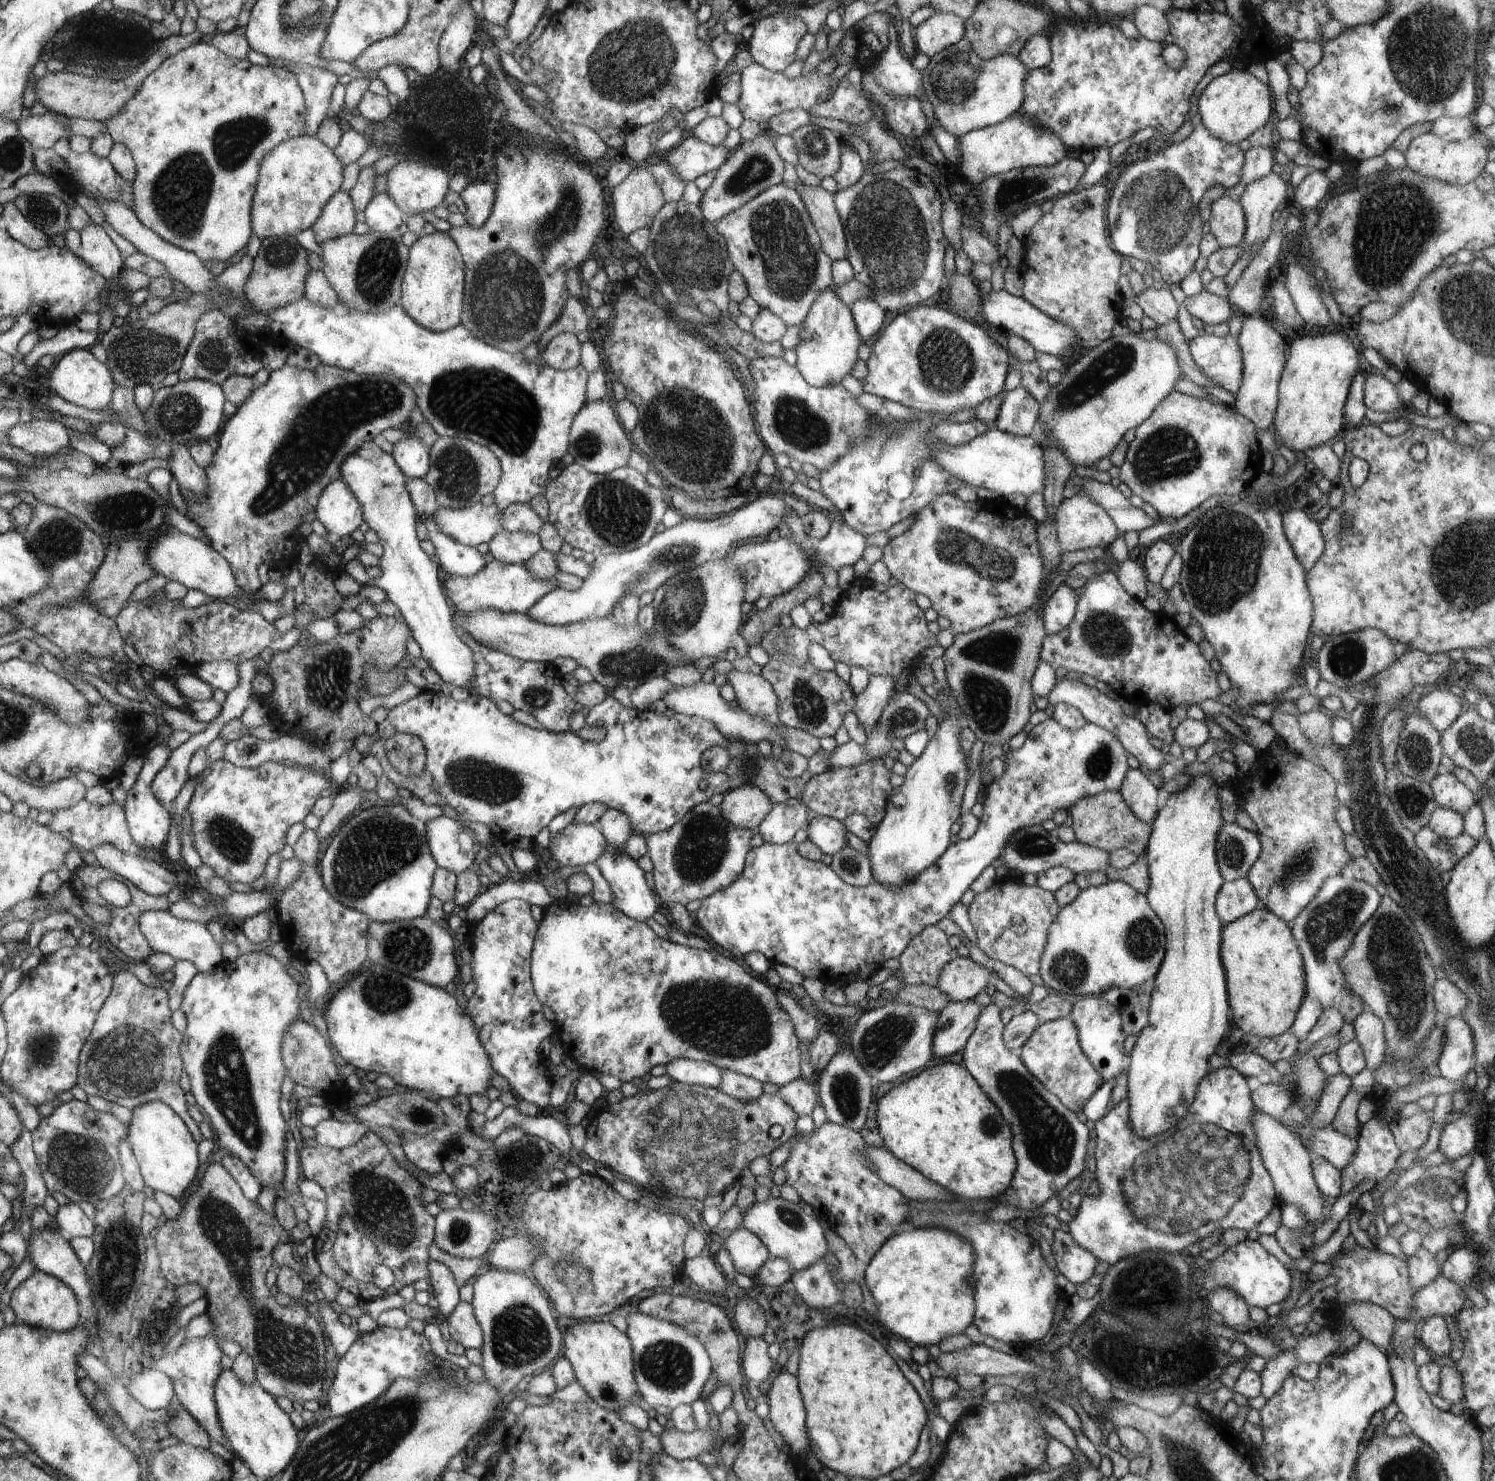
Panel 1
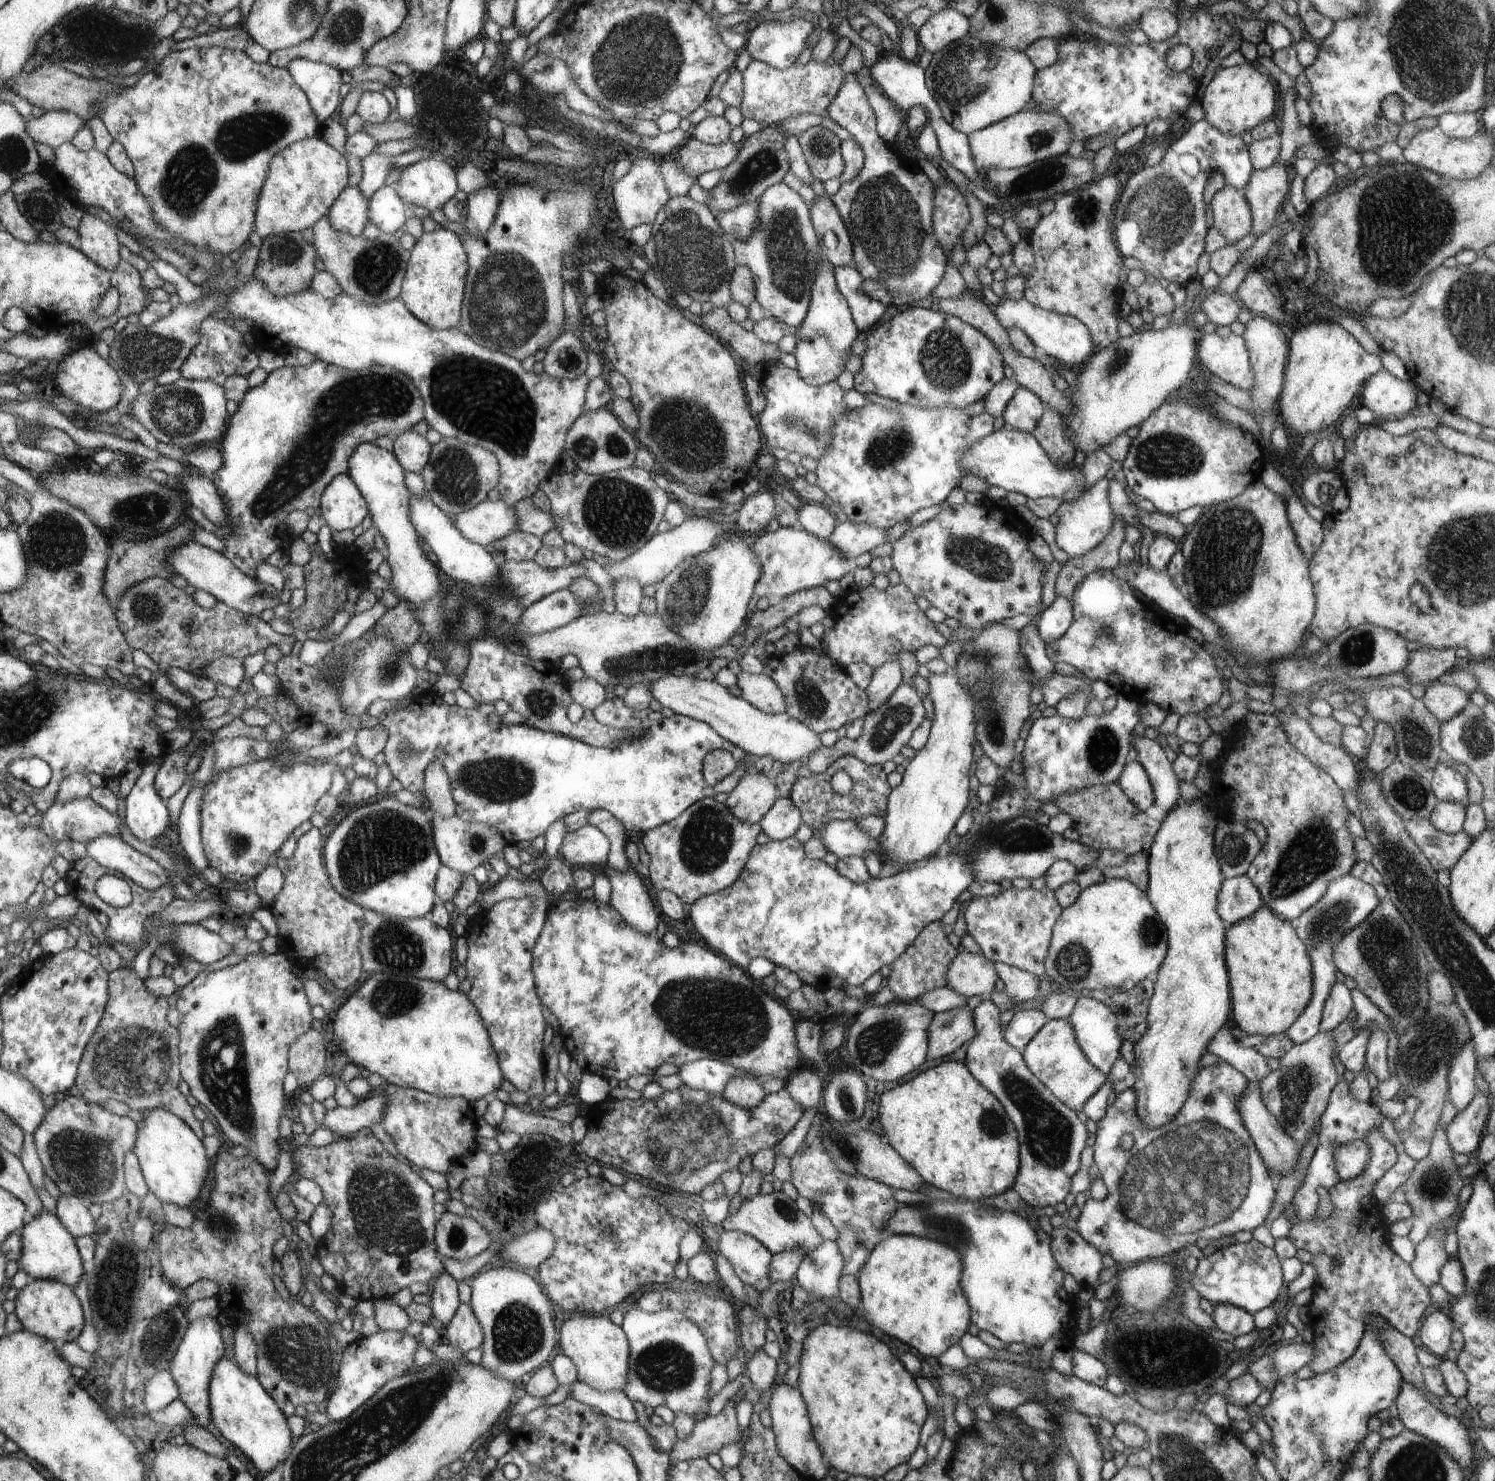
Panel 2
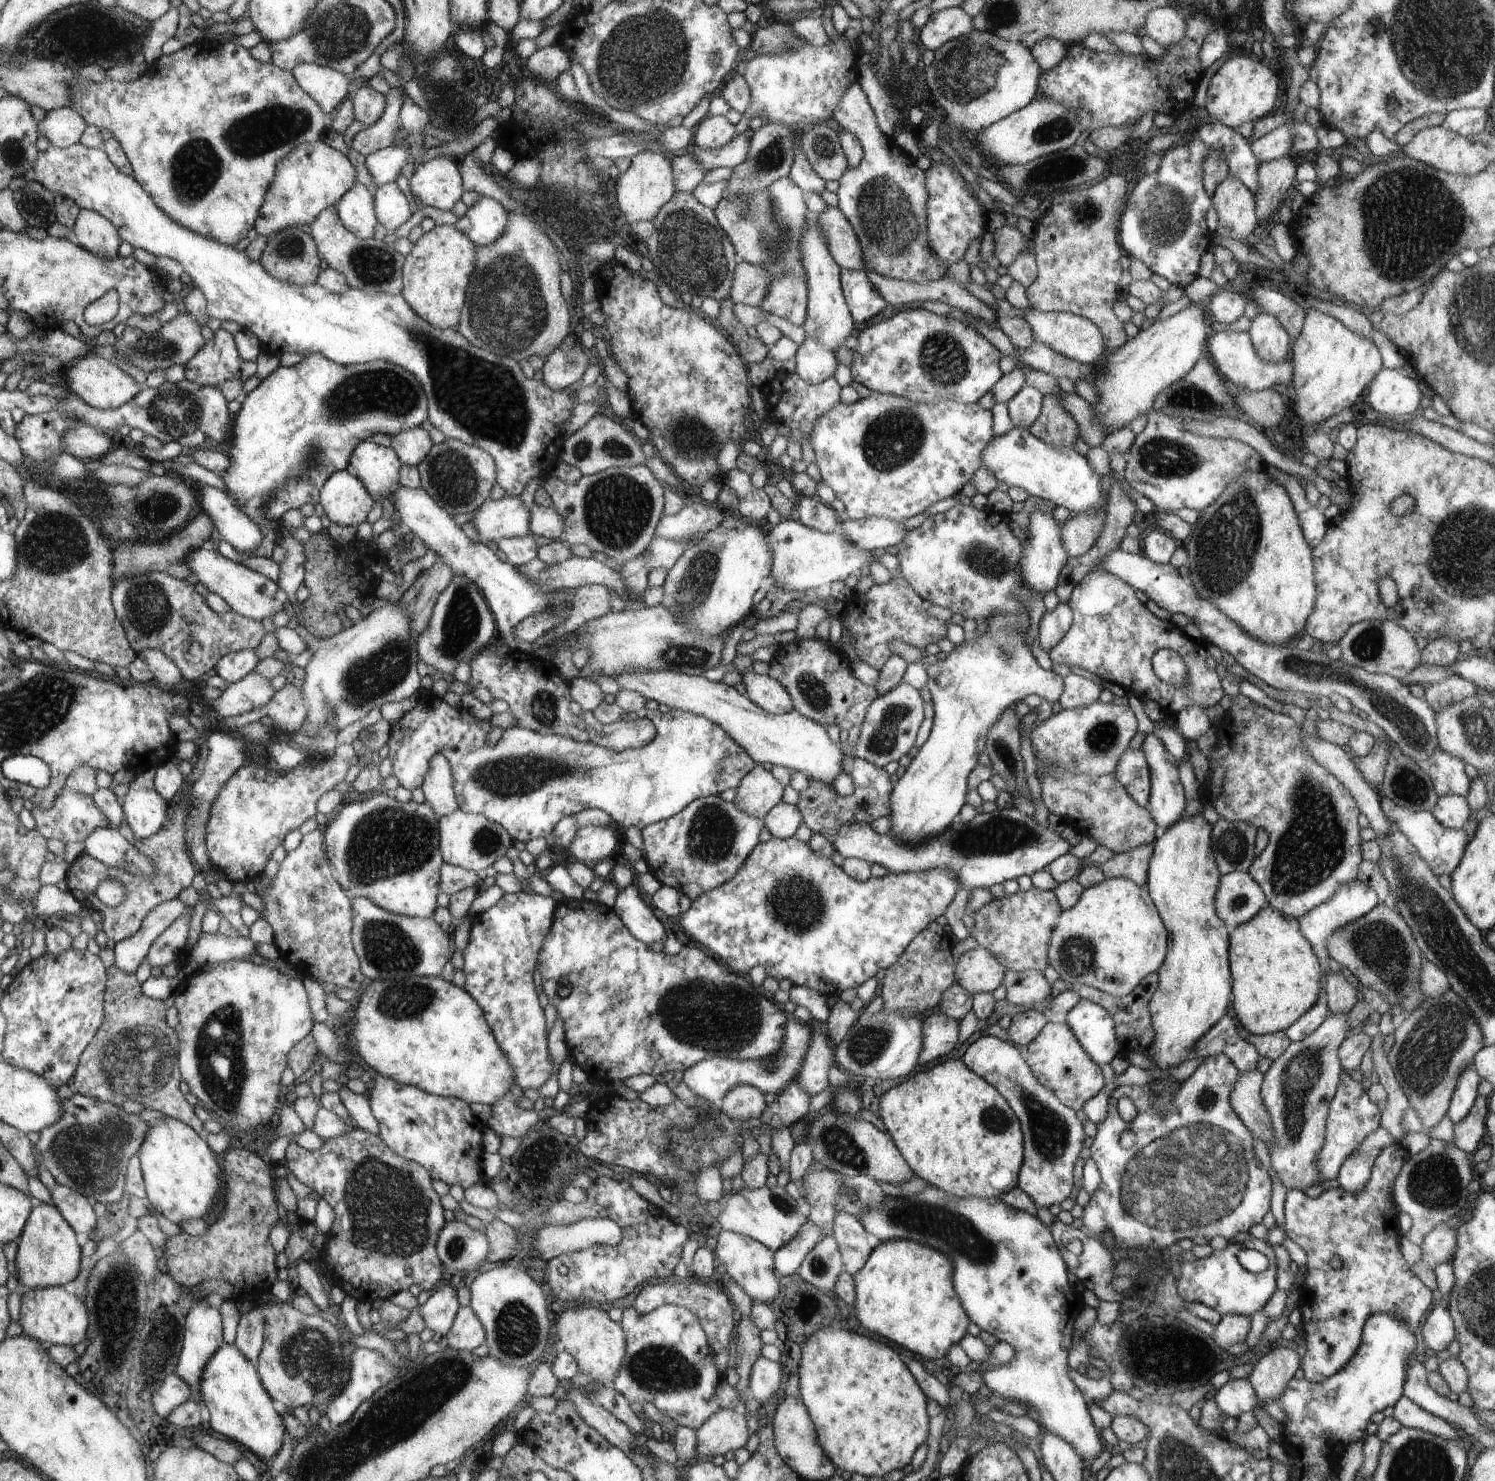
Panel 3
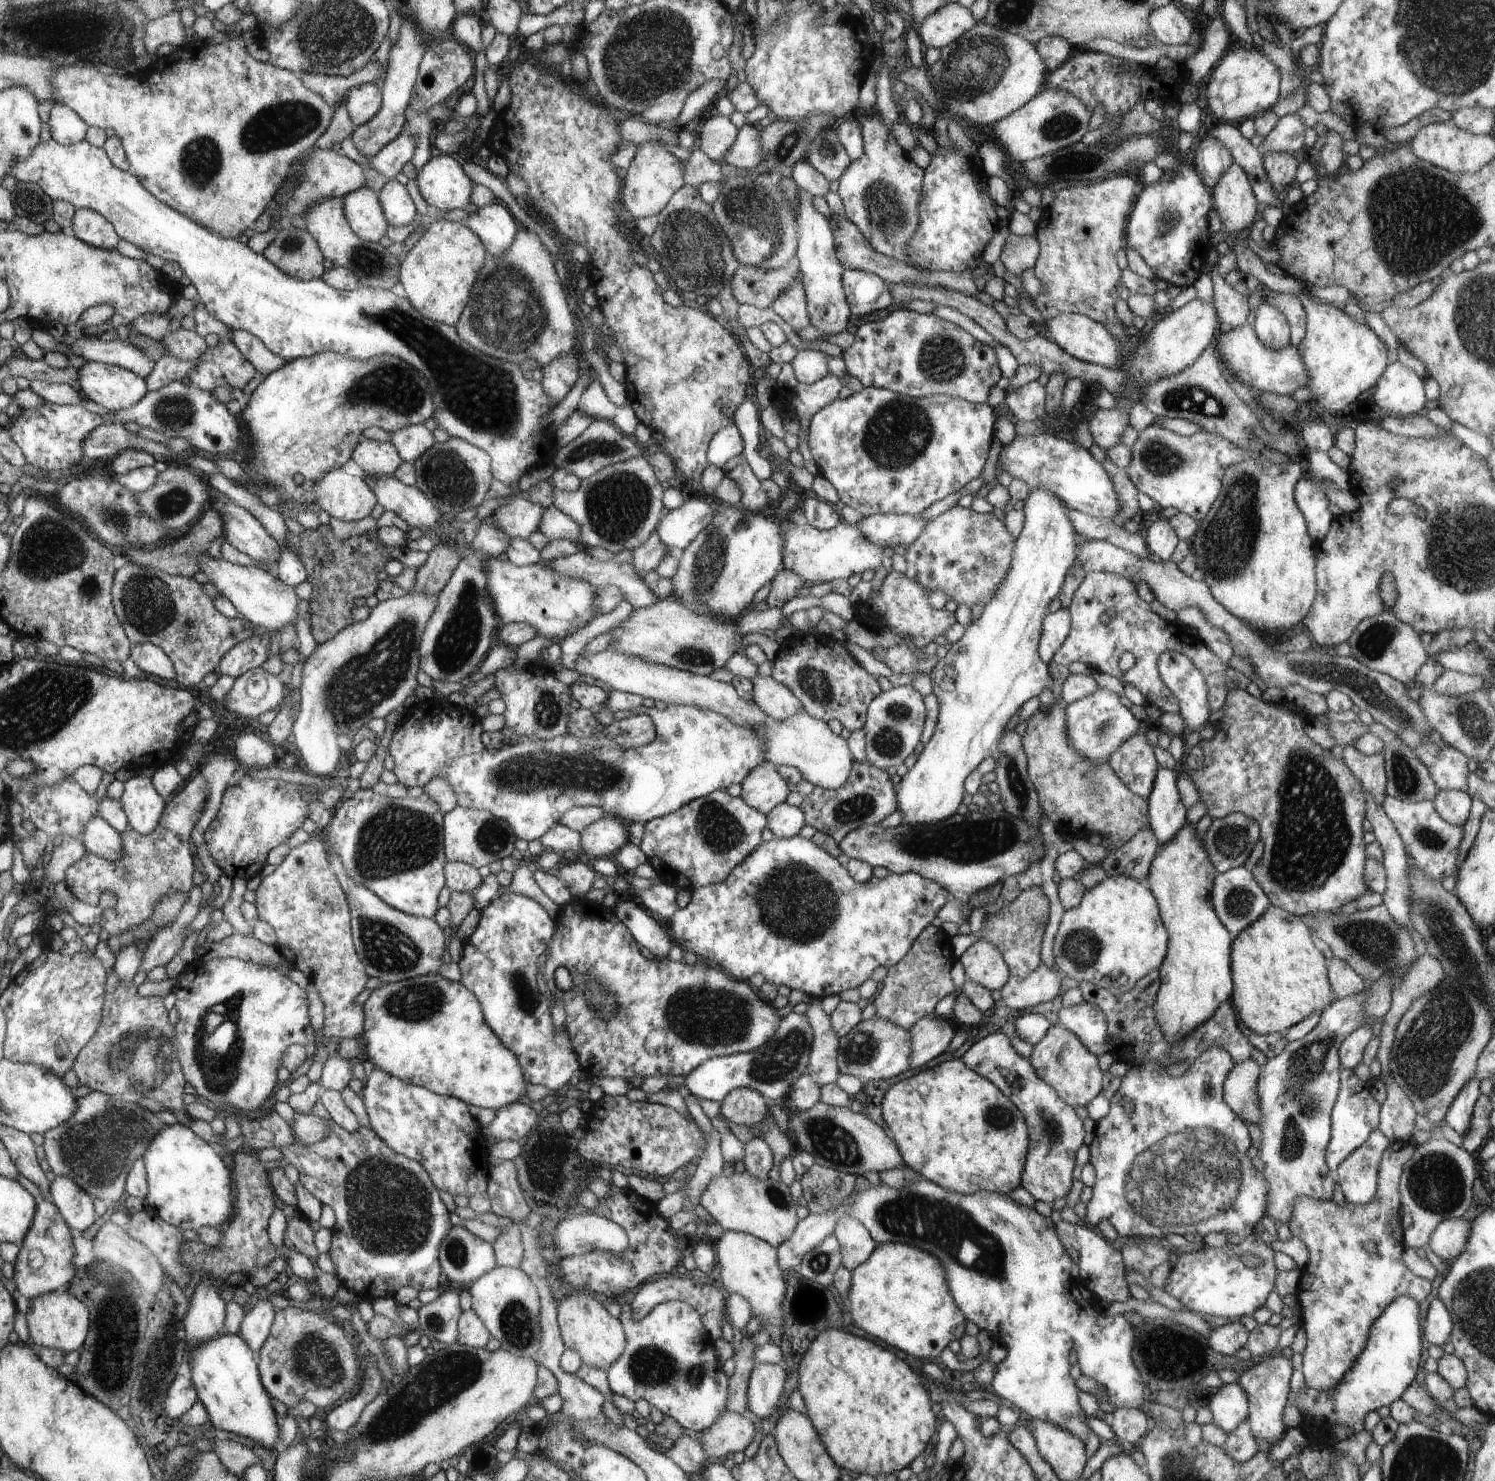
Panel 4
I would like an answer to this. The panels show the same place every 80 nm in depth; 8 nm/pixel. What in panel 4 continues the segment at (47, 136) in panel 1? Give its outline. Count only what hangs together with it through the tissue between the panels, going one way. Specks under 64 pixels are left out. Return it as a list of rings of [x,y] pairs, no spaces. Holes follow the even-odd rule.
[[[56,103],[48,118],[50,134],[63,146],[71,146],[85,140],[89,127],[74,110]]]

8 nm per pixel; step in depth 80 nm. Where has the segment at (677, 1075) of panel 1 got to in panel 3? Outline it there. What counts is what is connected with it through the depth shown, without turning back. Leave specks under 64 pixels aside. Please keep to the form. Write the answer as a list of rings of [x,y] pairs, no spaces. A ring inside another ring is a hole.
[[[790,1018],[784,1032],[782,1048],[766,1060],[739,1060],[738,1058],[713,1057],[704,1059],[684,1071],[684,1084],[700,1099],[719,1105],[724,1096],[738,1084],[750,1084],[764,1094],[780,1094],[789,1083],[796,1080],[804,1064],[812,1040],[810,1027],[803,1021]]]

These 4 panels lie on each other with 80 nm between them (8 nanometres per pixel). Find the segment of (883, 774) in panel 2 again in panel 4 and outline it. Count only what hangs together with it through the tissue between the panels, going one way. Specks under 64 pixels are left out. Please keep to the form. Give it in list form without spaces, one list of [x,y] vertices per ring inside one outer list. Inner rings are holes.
[[[855,762],[855,768],[852,769],[851,778],[846,785],[836,790],[815,787],[808,796],[804,796],[799,808],[806,812],[808,826],[832,836],[838,843],[852,830],[880,824],[887,817],[891,817],[899,808],[897,790],[896,778],[892,778],[888,770],[879,769],[868,762]]]

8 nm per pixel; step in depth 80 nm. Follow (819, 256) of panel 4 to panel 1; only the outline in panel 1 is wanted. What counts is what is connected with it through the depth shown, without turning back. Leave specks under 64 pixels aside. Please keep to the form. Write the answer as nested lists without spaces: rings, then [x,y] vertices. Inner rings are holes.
[[[832,286],[824,289],[812,305],[807,318],[799,324],[800,342],[795,346],[800,374],[813,387],[840,385],[859,358],[860,335],[852,320],[851,307],[835,293]]]

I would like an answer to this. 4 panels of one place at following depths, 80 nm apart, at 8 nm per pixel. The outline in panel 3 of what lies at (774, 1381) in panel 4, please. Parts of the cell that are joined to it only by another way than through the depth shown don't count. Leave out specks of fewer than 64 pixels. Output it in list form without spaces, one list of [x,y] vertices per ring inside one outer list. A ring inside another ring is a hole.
[[[760,1356],[754,1366],[749,1378],[749,1388],[754,1399],[762,1406],[768,1399],[776,1395],[782,1382],[783,1369],[779,1362],[772,1362],[764,1356]]]

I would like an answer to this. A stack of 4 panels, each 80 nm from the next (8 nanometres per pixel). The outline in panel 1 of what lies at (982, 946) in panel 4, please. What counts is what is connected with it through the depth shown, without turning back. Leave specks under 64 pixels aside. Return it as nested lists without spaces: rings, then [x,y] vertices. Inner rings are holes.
[[[965,952],[945,964],[937,978],[936,988],[951,1002],[974,999],[992,983],[993,975],[972,961]]]

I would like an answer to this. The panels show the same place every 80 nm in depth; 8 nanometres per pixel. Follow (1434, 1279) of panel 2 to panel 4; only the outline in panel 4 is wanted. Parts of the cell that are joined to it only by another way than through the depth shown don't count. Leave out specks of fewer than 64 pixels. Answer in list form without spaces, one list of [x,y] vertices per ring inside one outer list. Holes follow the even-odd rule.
[[[1462,1217],[1443,1221],[1430,1236],[1427,1246],[1446,1264],[1451,1264],[1468,1244],[1470,1224]]]

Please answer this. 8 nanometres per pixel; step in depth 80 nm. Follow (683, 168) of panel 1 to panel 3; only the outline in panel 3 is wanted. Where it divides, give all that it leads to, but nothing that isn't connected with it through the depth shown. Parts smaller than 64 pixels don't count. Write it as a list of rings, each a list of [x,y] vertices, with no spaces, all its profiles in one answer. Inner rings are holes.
[[[747,130],[734,135],[733,140],[722,148],[702,150],[693,144],[687,152],[691,153],[704,168],[710,168],[710,171],[720,167],[734,168],[738,164],[742,164],[748,156],[751,133]]]

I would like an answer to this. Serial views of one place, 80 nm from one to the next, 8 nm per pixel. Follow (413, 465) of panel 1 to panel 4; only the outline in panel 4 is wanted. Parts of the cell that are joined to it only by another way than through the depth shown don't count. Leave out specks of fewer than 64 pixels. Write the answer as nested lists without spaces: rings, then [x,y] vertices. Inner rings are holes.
[[[423,424],[404,426],[392,434],[393,446],[398,448],[400,459],[412,462],[434,447],[435,437]]]

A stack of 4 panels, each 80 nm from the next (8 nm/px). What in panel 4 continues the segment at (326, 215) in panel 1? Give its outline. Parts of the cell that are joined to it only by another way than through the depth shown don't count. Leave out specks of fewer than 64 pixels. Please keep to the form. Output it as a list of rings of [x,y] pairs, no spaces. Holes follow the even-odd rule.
[[[367,186],[344,197],[348,223],[366,243],[380,242],[391,225],[378,193]]]

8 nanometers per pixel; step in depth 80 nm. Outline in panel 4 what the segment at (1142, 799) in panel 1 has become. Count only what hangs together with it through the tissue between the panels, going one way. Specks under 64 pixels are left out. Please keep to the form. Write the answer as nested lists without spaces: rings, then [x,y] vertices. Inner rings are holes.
[[[1146,726],[1138,728],[1122,746],[1108,754],[1108,763],[1114,773],[1140,798],[1148,799],[1160,768],[1154,748],[1144,734]]]

